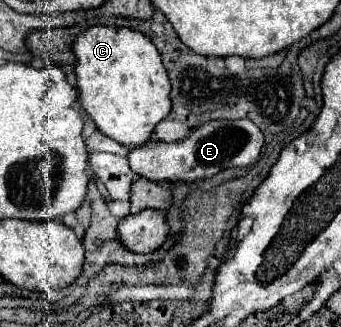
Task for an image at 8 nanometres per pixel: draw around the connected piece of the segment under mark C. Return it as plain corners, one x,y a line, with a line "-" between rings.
94,26
76,38
74,54
78,100
98,130
128,148
146,144
156,124
172,110
170,78
150,38
130,28

